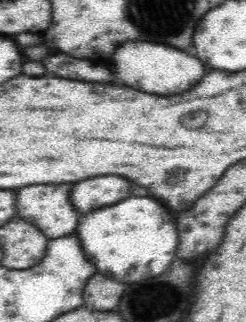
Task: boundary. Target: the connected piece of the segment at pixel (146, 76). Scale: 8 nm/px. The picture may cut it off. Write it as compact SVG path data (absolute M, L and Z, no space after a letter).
M145 39L125 41L117 47L110 59L108 63L113 65L109 67L125 85L155 95L181 95L195 87L205 75L205 65L199 59L163 43L153 43L152 40L151 43Z

